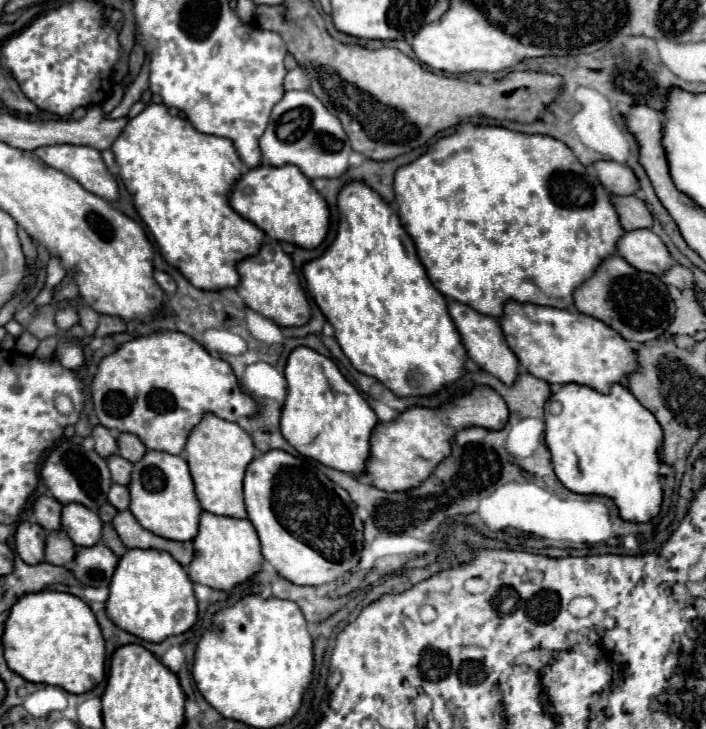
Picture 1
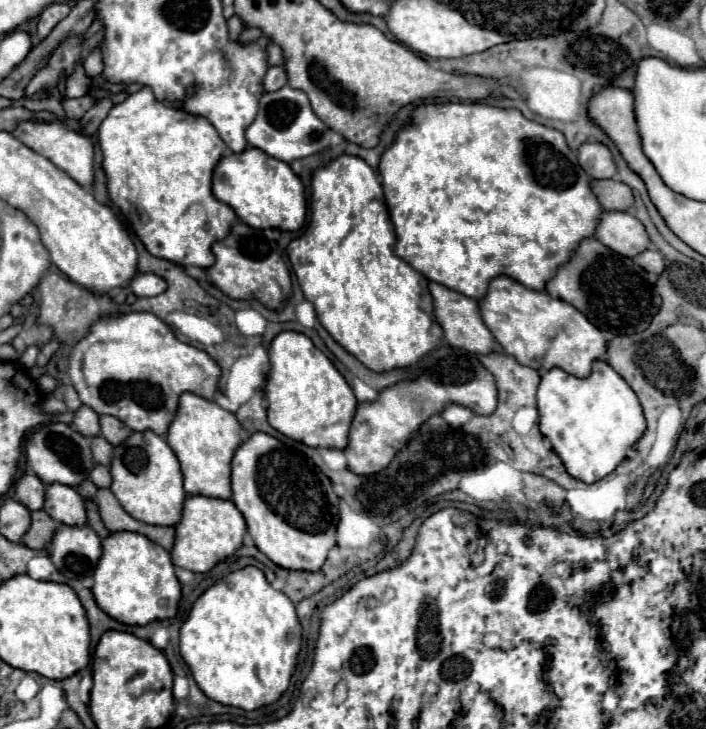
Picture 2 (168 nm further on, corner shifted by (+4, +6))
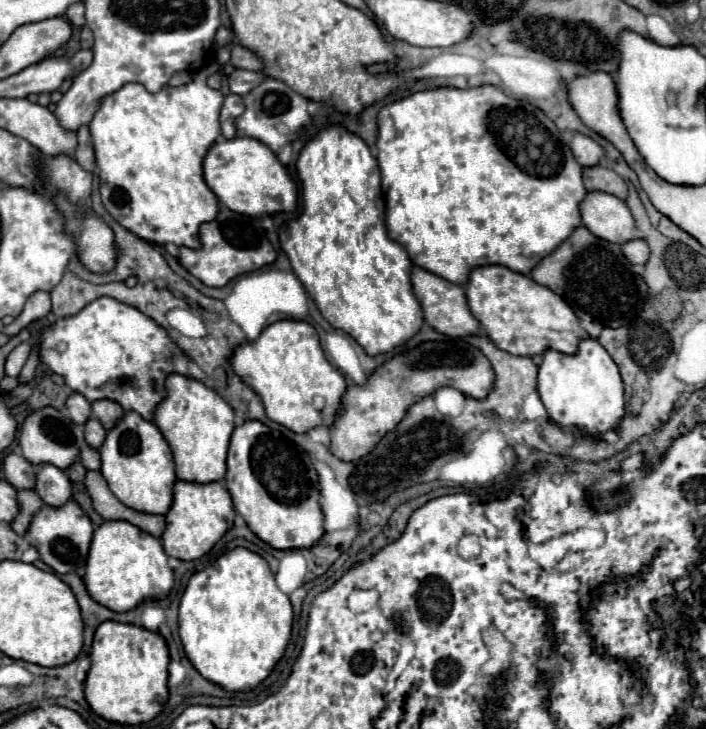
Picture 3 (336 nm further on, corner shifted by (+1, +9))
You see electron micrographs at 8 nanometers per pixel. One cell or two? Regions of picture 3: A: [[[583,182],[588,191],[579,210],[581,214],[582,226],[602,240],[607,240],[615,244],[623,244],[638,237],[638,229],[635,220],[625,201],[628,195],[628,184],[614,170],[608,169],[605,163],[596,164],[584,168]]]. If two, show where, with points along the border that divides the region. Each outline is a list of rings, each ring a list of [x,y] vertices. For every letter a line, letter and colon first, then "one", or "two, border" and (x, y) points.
A: two, border (588, 191), (606, 191), (616, 195), (623, 201)

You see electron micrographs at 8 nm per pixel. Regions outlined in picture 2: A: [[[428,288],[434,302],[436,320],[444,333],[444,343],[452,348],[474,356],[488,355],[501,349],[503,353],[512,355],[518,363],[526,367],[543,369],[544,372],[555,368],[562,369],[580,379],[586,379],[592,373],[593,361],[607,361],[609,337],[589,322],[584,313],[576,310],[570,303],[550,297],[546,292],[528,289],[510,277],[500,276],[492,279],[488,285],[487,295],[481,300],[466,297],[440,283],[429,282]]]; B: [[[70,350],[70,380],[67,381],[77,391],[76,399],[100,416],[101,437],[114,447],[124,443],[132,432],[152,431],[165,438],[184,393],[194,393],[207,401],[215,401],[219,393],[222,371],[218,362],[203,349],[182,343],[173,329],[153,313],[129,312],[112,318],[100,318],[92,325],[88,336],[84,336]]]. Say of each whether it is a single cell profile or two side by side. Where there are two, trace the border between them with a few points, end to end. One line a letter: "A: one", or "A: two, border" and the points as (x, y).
A: two, border (479, 300), (479, 313), (483, 323), (491, 332), (500, 348)
B: two, border (100, 416), (102, 414), (115, 416), (132, 431)

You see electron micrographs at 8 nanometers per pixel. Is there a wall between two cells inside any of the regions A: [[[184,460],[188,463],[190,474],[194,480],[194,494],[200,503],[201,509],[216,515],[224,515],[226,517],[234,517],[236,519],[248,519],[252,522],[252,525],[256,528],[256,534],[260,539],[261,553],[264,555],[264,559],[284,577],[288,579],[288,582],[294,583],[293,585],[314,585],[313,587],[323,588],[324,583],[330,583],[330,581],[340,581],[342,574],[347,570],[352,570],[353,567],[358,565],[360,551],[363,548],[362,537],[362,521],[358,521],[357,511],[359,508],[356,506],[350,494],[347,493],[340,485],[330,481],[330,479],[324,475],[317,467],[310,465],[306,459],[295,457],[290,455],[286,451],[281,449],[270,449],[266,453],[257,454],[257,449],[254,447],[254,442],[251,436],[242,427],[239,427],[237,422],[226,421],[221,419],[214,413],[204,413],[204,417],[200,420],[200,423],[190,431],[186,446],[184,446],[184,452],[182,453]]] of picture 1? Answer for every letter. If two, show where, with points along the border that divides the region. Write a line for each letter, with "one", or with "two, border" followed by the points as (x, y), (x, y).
A: two, border (257, 455), (245, 467), (242, 479), (243, 502), (247, 518)

